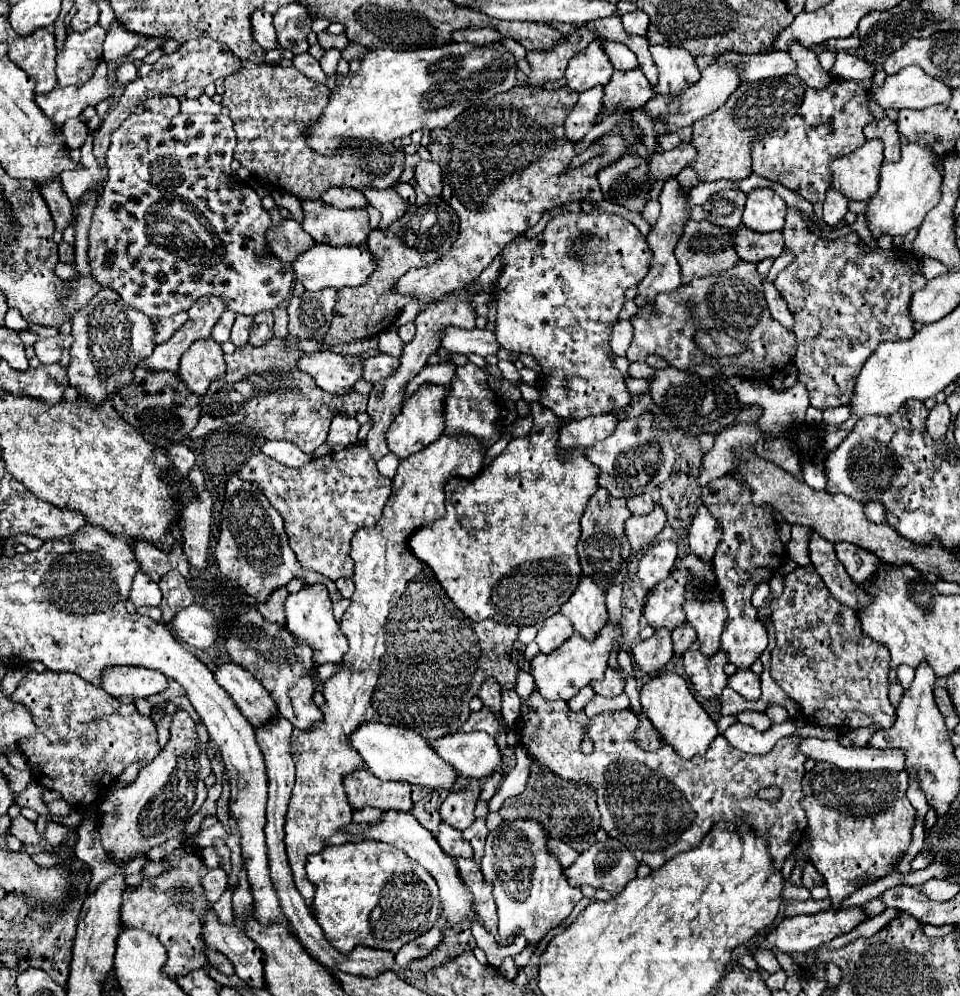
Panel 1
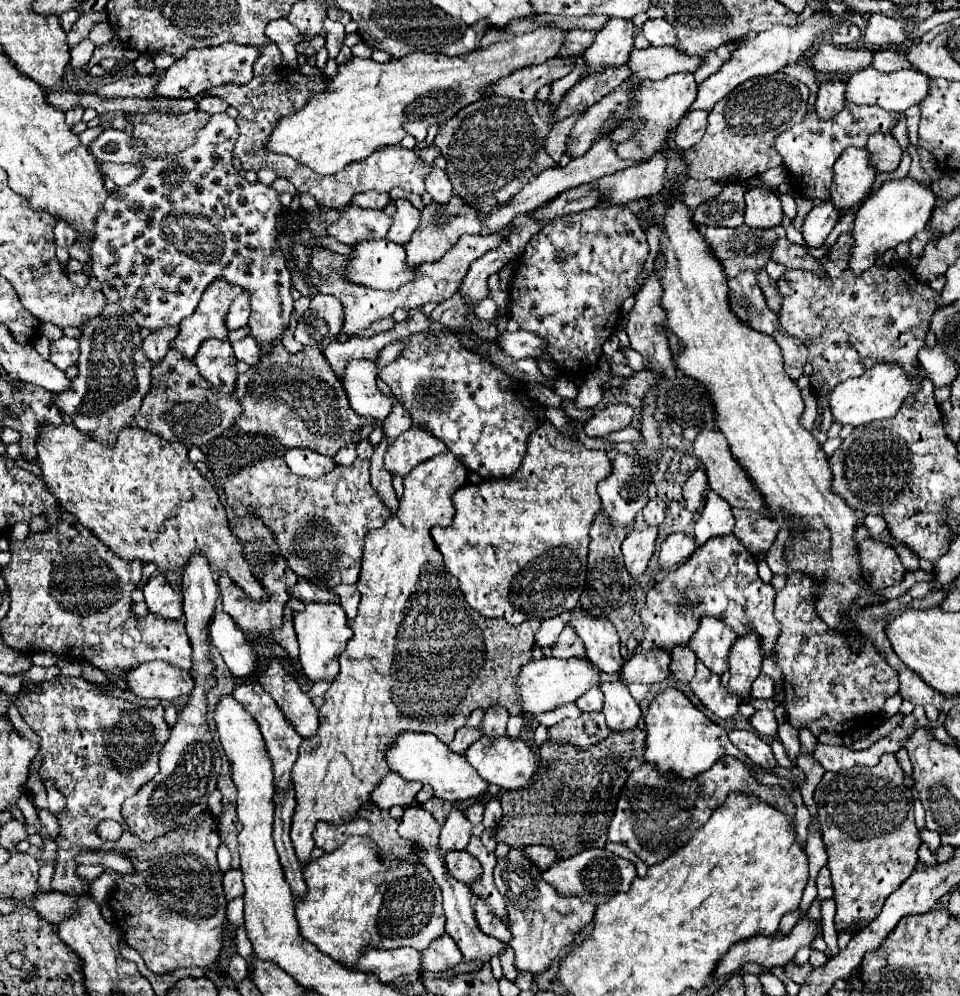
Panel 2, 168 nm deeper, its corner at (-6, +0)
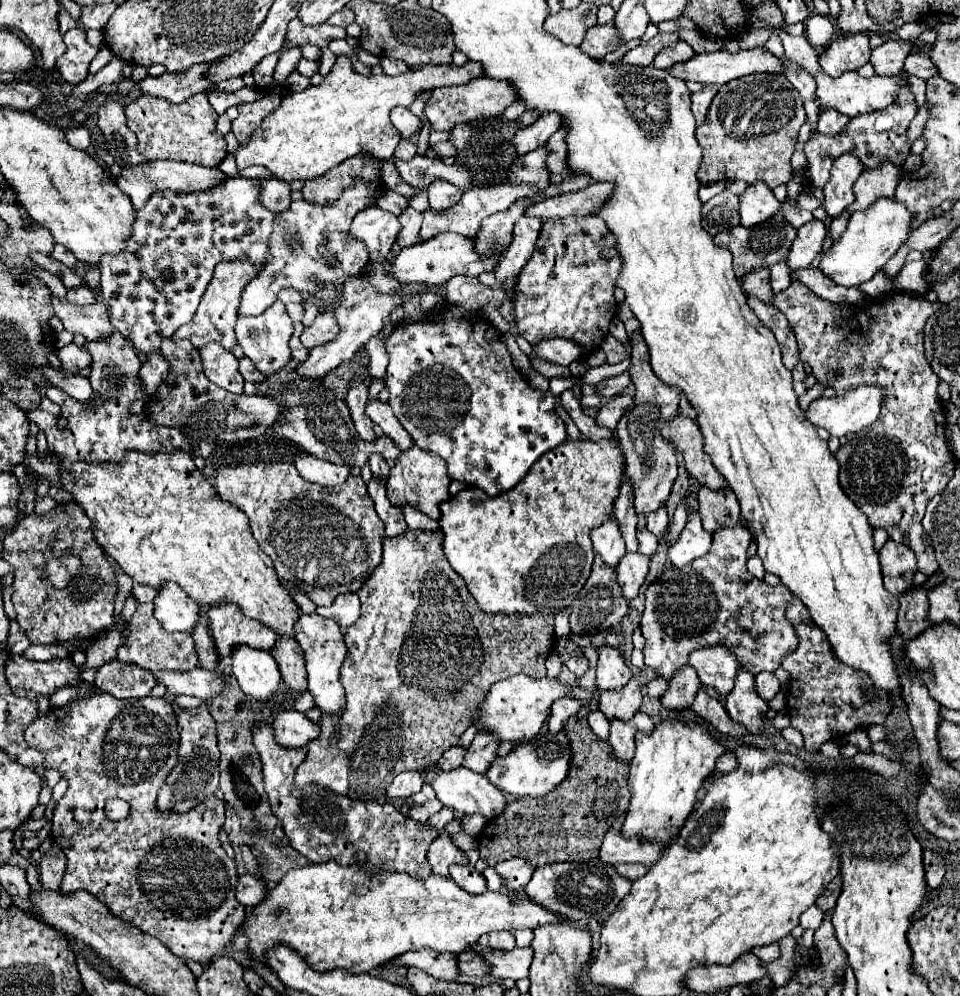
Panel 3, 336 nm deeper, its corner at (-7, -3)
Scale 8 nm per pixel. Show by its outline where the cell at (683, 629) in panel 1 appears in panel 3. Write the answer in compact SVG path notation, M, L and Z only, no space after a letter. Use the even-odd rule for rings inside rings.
M686 664L682 670L676 672L674 680L668 682L668 690L662 696L662 704L672 710L688 708L698 692L698 688L700 688L700 680L696 676L696 670L690 664Z

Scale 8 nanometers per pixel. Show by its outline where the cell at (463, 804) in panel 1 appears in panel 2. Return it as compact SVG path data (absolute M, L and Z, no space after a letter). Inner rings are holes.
M453 809L441 829L441 853L451 853L451 851L465 851L467 843L471 839L471 829L473 825L467 821L465 813L459 809Z

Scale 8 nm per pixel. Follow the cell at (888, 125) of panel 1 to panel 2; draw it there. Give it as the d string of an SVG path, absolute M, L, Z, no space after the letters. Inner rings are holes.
M877 133L869 137L867 151L871 155L871 165L877 173L891 173L901 161L901 147L891 133Z

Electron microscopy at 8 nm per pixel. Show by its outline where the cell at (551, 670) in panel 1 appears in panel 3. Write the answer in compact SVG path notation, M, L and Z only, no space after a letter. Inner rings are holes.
M516 674L512 678L506 678L498 684L494 684L486 696L486 700L482 702L482 712L478 716L478 720L474 720L474 724L480 730L490 730L494 732L500 742L508 740L508 742L524 742L524 740L532 740L544 720L550 714L550 706L558 700L558 698L566 698L572 694L572 686L566 682L560 682L558 678L532 678L526 674Z

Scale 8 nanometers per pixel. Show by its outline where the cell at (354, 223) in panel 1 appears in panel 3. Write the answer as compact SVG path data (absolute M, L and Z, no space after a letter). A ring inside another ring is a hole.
M368 206L352 220L350 234L366 244L372 262L384 264L400 230L402 226L394 214L378 206Z

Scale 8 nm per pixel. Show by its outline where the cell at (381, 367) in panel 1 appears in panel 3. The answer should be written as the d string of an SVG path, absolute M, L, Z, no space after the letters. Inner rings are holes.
M446 306L442 310L442 314L438 318L428 318L420 324L408 324L408 322L400 322L394 332L386 338L386 348L388 348L388 370L386 370L386 388L390 390L390 406L394 410L394 414L398 416L400 424L406 428L406 432L412 436L414 444L418 444L420 448L428 450L428 452L434 452L438 456L442 456L446 462L448 462L448 476L452 480L460 480L460 482L466 482L470 486L476 486L476 488L482 488L488 496L498 496L500 492L506 492L510 488L514 488L526 474L528 470L532 468L532 464L544 454L548 452L550 448L562 444L566 440L566 426L564 426L564 420L556 414L554 406L556 402L560 402L558 398L552 396L552 392L542 392L542 390L536 390L528 384L528 380L514 368L512 360L510 360L510 354L502 342L502 336L500 332L486 320L482 318L480 314L464 314L462 308L452 308L452 306Z

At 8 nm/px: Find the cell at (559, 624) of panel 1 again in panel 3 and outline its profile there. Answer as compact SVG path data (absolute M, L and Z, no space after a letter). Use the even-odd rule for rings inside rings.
M572 656L568 662L566 662L566 666L568 666L568 670L572 670L576 676L582 676L586 670L588 670L588 660L586 660L586 656Z

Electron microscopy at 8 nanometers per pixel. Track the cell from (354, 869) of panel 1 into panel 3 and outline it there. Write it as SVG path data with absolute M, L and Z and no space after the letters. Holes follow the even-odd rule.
M358 852L356 854L356 864L348 864L348 866L342 866L334 860L328 860L328 862L322 862L322 864L308 864L304 868L294 868L290 870L274 890L270 890L270 894L266 896L266 900L262 900L258 906L252 908L252 912L248 912L248 918L244 922L244 932L248 934L248 952L252 958L256 960L264 960L264 952L268 948L272 948L274 944L286 944L290 948L294 948L314 970L318 972L324 972L324 970L336 970L336 968L344 968L344 970L350 970L350 972L370 972L374 968L378 968L380 964L400 956L402 952L408 952L408 950L418 950L418 948L432 948L436 952L452 952L452 954L458 954L462 950L468 950L470 944L478 942L478 938L486 932L494 932L494 930L510 930L510 928L538 928L542 924L552 924L552 922L558 922L558 916L550 910L546 910L544 906L536 904L536 902L530 902L530 900L518 900L516 904L510 902L508 896L500 894L500 892L484 892L484 894L468 894L464 892L458 884L454 884L454 880L450 878L444 878L444 876L436 876L436 874L430 874L426 880L414 880L412 876L404 874L404 872L388 872L388 870L380 870L378 874L370 874L364 870L364 864L366 864L366 854L364 852Z

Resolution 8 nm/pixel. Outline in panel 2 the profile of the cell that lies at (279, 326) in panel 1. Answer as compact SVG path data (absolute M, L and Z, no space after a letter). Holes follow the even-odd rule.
M291 327L285 329L281 343L283 343L283 347L285 347L289 353L299 353L299 351L303 351L303 345L293 339L293 329L291 329Z

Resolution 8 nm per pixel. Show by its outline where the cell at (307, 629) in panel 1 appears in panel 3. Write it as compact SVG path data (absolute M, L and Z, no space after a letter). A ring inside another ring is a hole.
M302 614L294 624L294 634L306 656L306 672L308 672L308 692L316 698L316 706L324 714L338 714L344 708L344 688L340 682L340 666L346 656L344 634L332 618L324 618L320 614Z

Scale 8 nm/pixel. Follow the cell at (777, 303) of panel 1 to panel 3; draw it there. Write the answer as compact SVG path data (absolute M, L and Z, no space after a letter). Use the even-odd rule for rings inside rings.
M758 270L758 272L748 272L744 276L744 290L762 302L770 304L774 300L774 292L770 286L770 270Z

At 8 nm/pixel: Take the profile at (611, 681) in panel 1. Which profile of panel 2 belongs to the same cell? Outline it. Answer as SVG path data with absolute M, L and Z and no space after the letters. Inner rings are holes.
M621 681L601 683L601 691L605 693L603 715L611 731L631 731L639 725L643 711L639 703L631 697L629 689Z

